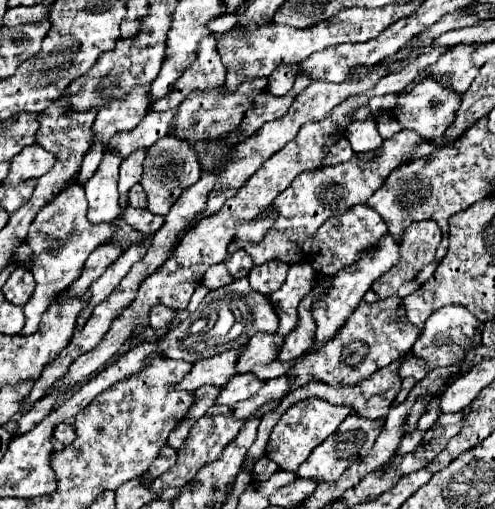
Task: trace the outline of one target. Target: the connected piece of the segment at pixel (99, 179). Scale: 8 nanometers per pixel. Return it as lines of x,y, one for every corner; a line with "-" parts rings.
111,150
105,152
105,158
93,178
85,184
87,192
87,218
93,224
101,222
113,222
119,218
119,194
117,194
117,170
119,170
121,158
113,154

